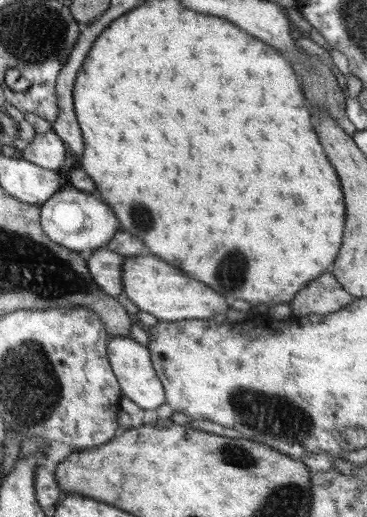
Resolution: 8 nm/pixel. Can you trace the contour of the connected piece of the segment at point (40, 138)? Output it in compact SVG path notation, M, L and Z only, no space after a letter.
M53 129L45 133L37 133L30 143L19 149L18 155L37 166L47 170L58 170L65 164L64 139Z

